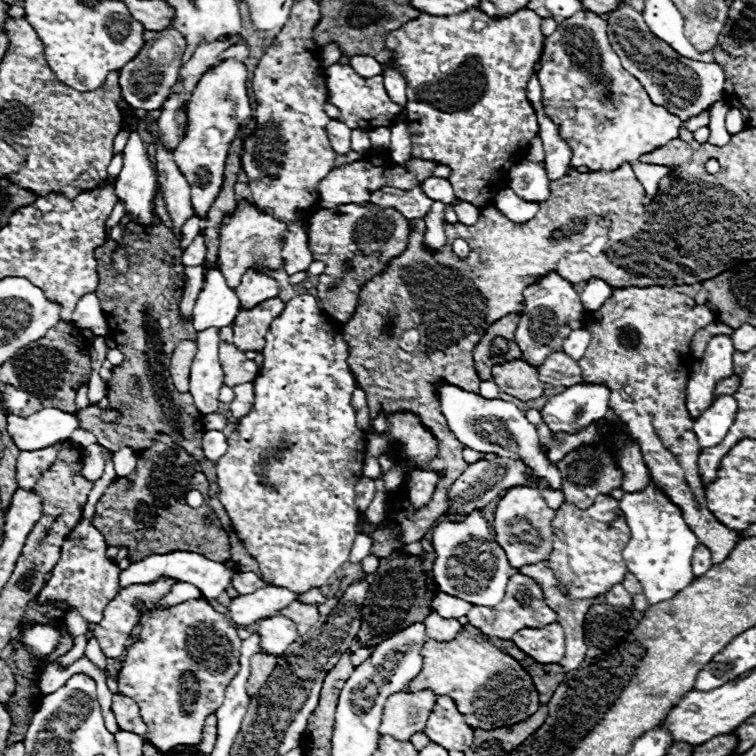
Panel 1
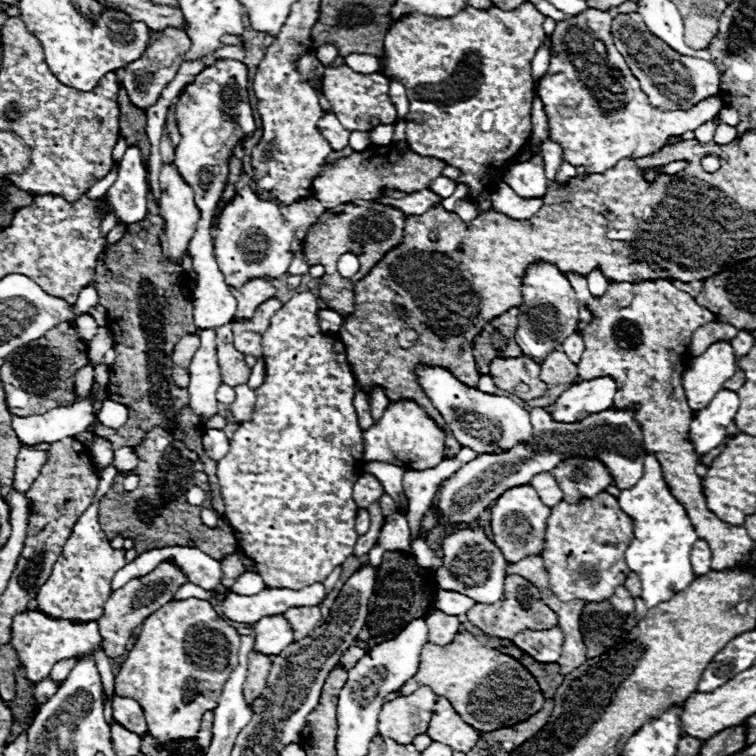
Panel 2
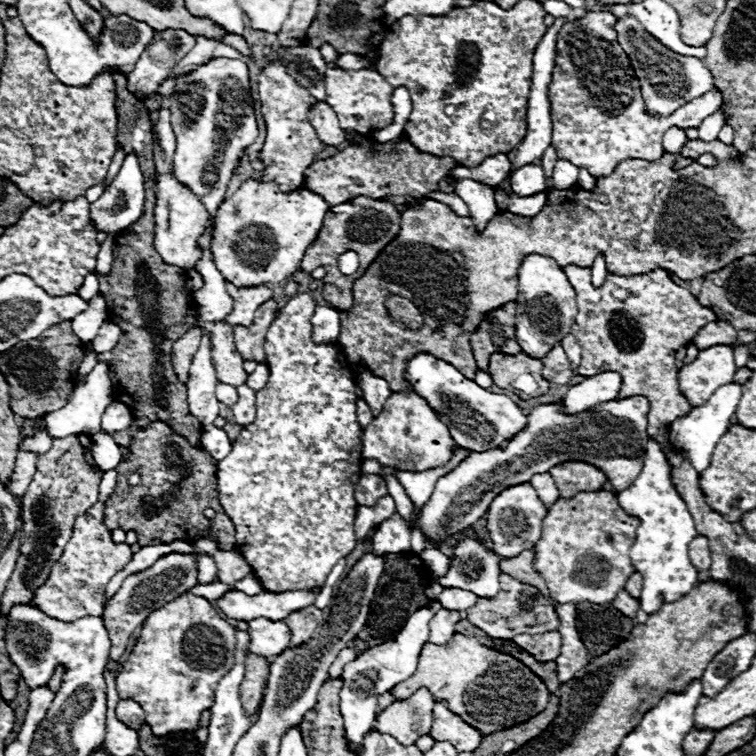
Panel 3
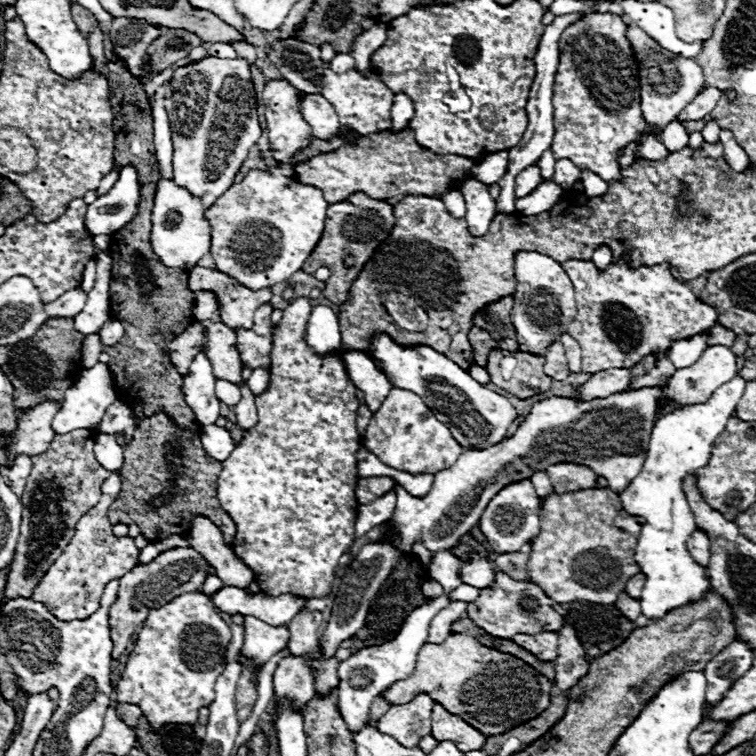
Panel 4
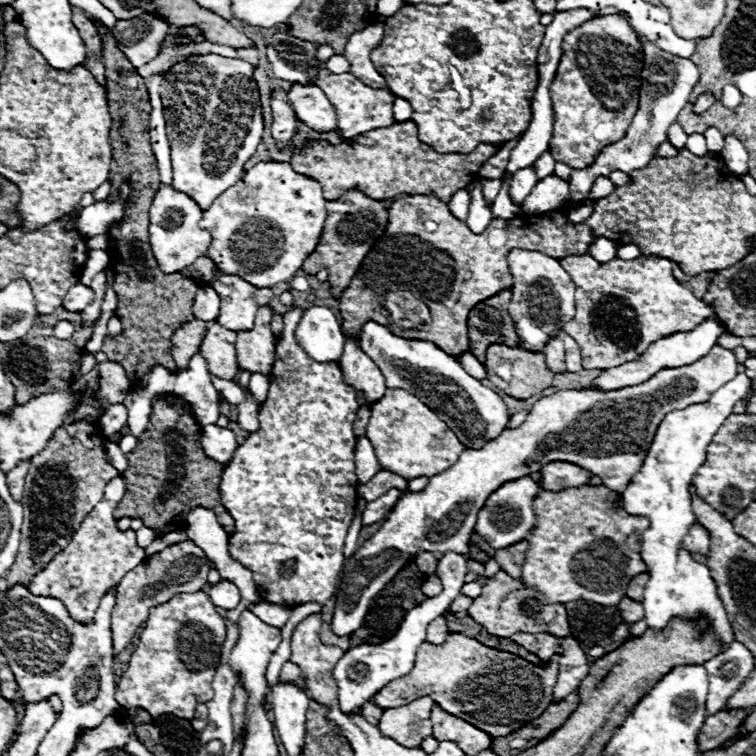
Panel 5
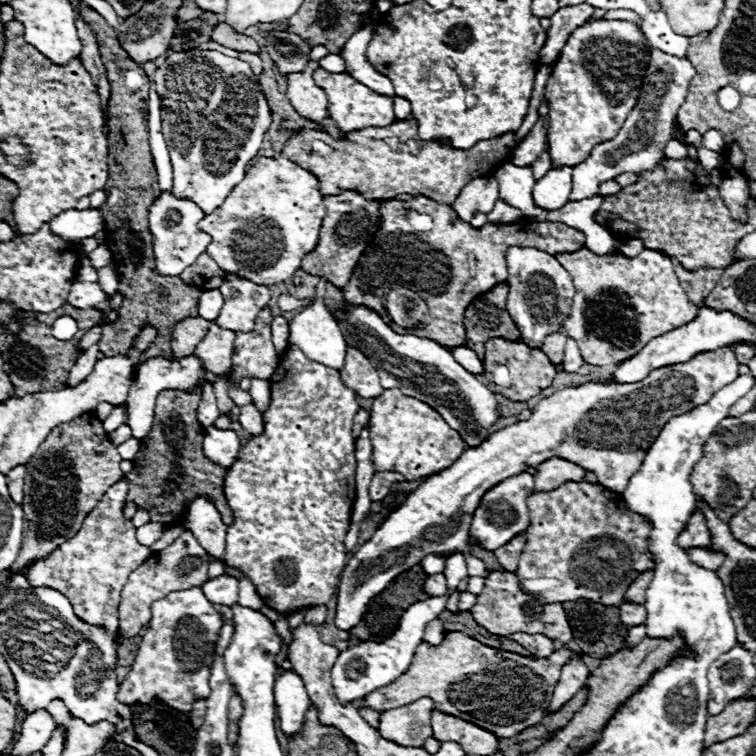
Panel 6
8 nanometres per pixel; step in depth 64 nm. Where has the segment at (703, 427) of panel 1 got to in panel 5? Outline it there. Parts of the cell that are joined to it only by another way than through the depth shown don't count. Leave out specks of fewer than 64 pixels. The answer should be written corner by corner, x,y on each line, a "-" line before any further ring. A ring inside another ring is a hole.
738,374
730,384
718,388
712,398
704,404
692,404
684,410
674,410
666,414
658,432
652,440
652,446
644,458
642,468
630,480
626,490
622,492
622,502
626,512
632,516
644,516
650,520
650,528
642,534
642,560
646,560
650,580
644,592
644,618
648,628
662,630
674,616
680,618
708,618
714,632
720,636
724,646
734,642
734,628
728,620
726,608
710,576
710,568
702,562
696,562
688,550
682,548
682,536
690,530
696,516
692,512
692,496
690,496
690,480
698,466
706,462
706,448
718,428
724,424
726,412
734,408
734,404
746,396
752,380
746,374

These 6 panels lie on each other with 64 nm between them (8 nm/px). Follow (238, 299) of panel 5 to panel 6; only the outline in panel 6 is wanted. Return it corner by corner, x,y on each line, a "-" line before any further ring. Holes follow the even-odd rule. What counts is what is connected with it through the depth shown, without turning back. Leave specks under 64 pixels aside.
230,276
230,280
222,284
220,292
224,296
224,306
214,322
220,328
230,328
232,332
254,330
256,314
266,308
270,300
270,290
266,286
252,284
250,280

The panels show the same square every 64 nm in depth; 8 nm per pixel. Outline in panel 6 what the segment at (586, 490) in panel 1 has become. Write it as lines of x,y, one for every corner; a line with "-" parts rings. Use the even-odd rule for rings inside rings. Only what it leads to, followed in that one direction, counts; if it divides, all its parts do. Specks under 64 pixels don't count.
550,458
534,468
534,490
558,488
564,482
582,482
584,470
562,458

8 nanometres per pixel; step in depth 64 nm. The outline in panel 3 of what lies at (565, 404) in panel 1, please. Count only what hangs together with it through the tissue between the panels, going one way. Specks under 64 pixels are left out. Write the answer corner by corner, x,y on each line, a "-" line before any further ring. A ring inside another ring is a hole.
600,372
572,386
562,398
562,404
566,404
566,412
582,412
582,408
592,408
594,404
614,400
620,386
622,376
618,372

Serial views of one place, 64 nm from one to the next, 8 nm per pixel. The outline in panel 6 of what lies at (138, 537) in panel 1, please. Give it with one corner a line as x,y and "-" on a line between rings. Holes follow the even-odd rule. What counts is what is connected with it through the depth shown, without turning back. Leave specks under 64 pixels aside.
202,388
194,392
184,390
162,390
156,400
154,420
162,430
150,430
150,434
140,442
140,450
136,454
134,470
126,474
128,496
126,502
134,500
138,508
146,508
150,512
152,522
160,522
164,526
176,526
194,496
206,496
214,500
216,508
220,508
226,524
232,524
232,510
224,496
224,474
226,468
206,460
202,452
204,428
196,418
196,410
202,398

